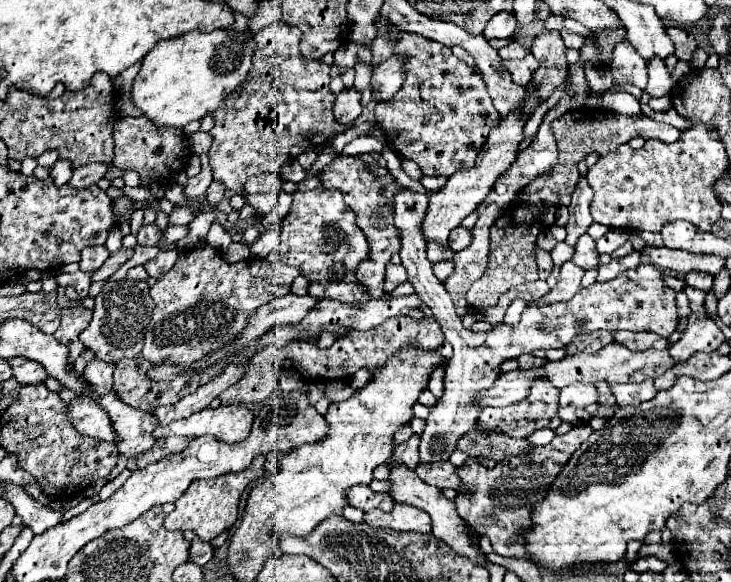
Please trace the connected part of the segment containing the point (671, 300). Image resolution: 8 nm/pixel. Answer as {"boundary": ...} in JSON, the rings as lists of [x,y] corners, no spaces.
{"boundary":[[[401,190],[393,200],[395,224],[401,232],[401,250],[399,256],[403,266],[409,272],[409,282],[415,288],[415,294],[429,306],[433,318],[443,330],[445,340],[453,346],[453,356],[445,368],[445,394],[431,408],[427,418],[427,426],[421,434],[419,444],[419,460],[421,462],[437,462],[449,460],[453,454],[459,436],[467,434],[479,420],[481,408],[473,404],[473,392],[481,388],[489,388],[493,380],[499,376],[499,364],[509,358],[517,358],[521,354],[531,354],[541,348],[563,348],[577,334],[593,332],[593,330],[633,330],[633,332],[655,332],[659,336],[671,336],[677,326],[677,306],[675,306],[675,290],[663,284],[663,272],[653,264],[639,264],[633,270],[625,270],[621,276],[599,284],[595,282],[589,288],[581,288],[567,302],[553,302],[543,308],[527,308],[517,326],[497,324],[491,332],[471,332],[465,330],[461,318],[455,314],[455,306],[451,302],[445,284],[439,282],[433,274],[431,262],[425,254],[425,240],[419,230],[421,220],[427,212],[427,194],[417,194],[413,190]]]}

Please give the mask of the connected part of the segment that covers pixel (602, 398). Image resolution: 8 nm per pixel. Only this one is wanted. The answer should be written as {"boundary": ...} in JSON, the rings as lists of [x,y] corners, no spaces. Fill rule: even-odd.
{"boundary":[[[601,380],[596,383],[595,386],[597,390],[599,390],[599,404],[603,404],[603,406],[611,406],[611,404],[616,403],[614,395],[611,393],[611,388],[607,381]]]}

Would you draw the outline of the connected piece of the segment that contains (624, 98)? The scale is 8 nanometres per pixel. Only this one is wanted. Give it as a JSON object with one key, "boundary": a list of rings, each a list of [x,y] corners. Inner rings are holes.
{"boundary":[[[613,90],[603,92],[601,106],[605,110],[617,112],[617,114],[631,114],[631,116],[641,114],[639,100],[635,96],[631,96],[631,94],[627,94],[627,92],[613,92]]]}

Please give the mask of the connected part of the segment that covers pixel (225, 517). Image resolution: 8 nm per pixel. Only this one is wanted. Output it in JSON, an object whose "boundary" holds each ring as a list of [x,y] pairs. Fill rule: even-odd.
{"boundary":[[[257,456],[251,462],[251,466],[241,472],[191,482],[191,486],[185,490],[185,494],[175,502],[175,510],[165,518],[165,528],[179,530],[179,532],[191,530],[205,542],[209,542],[215,536],[219,536],[221,532],[229,530],[237,522],[237,506],[239,506],[241,492],[247,488],[249,482],[253,482],[265,474],[263,462],[265,462],[265,456]]]}

